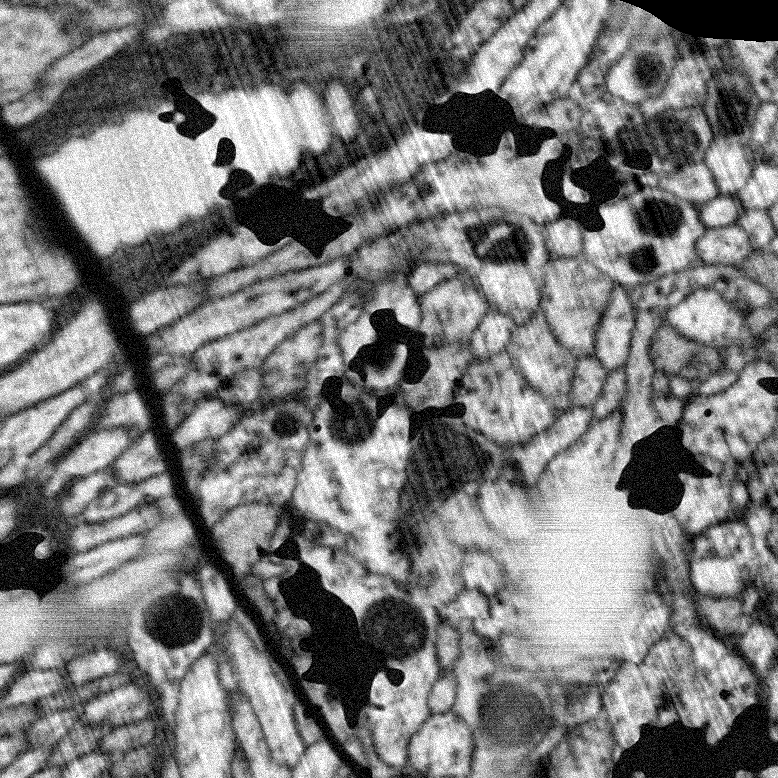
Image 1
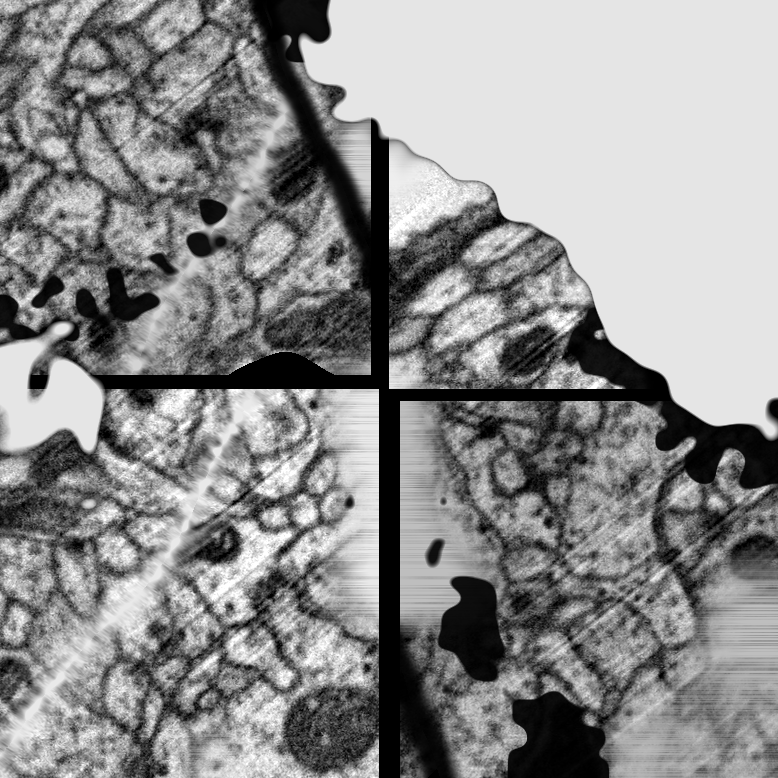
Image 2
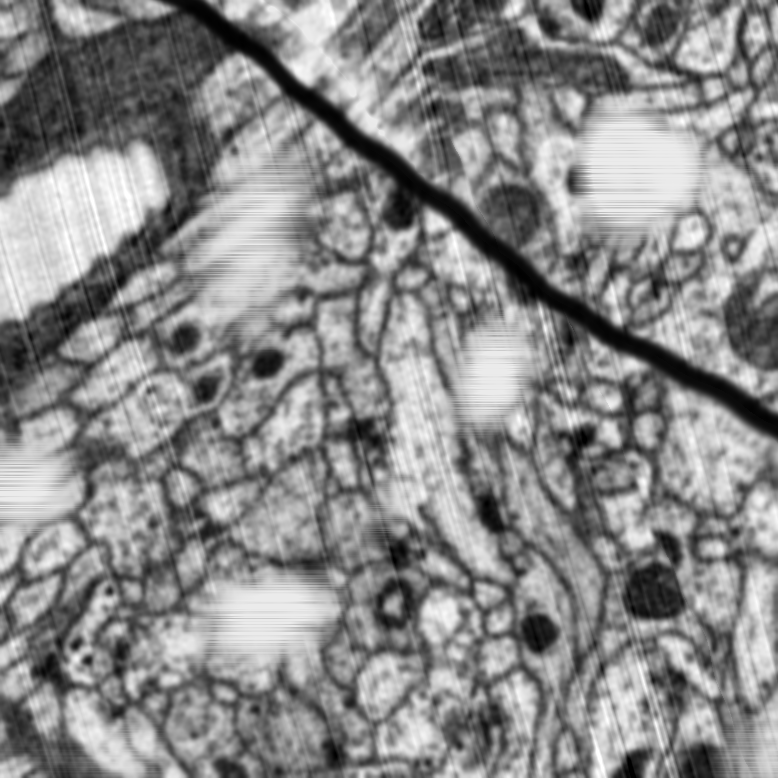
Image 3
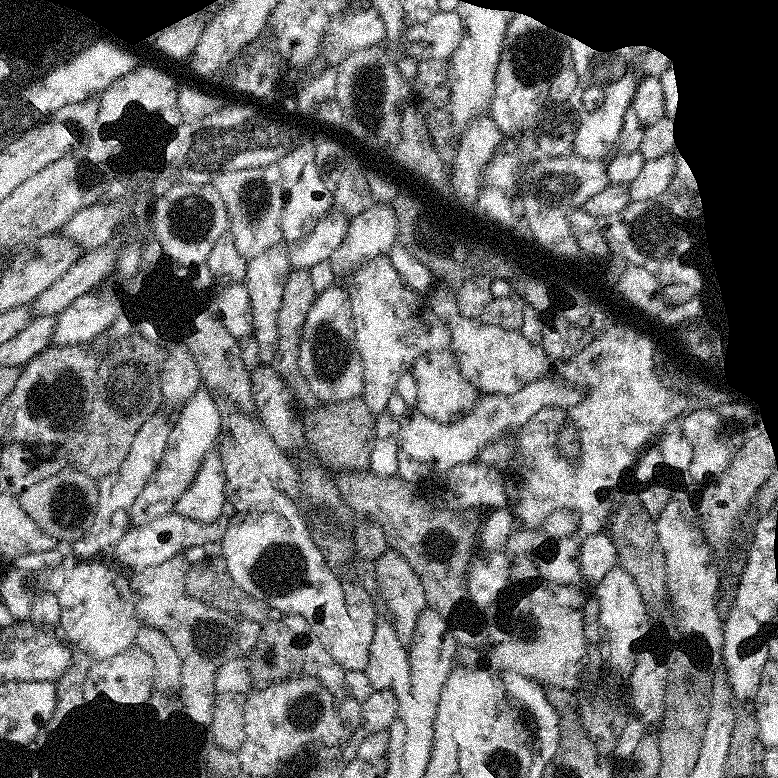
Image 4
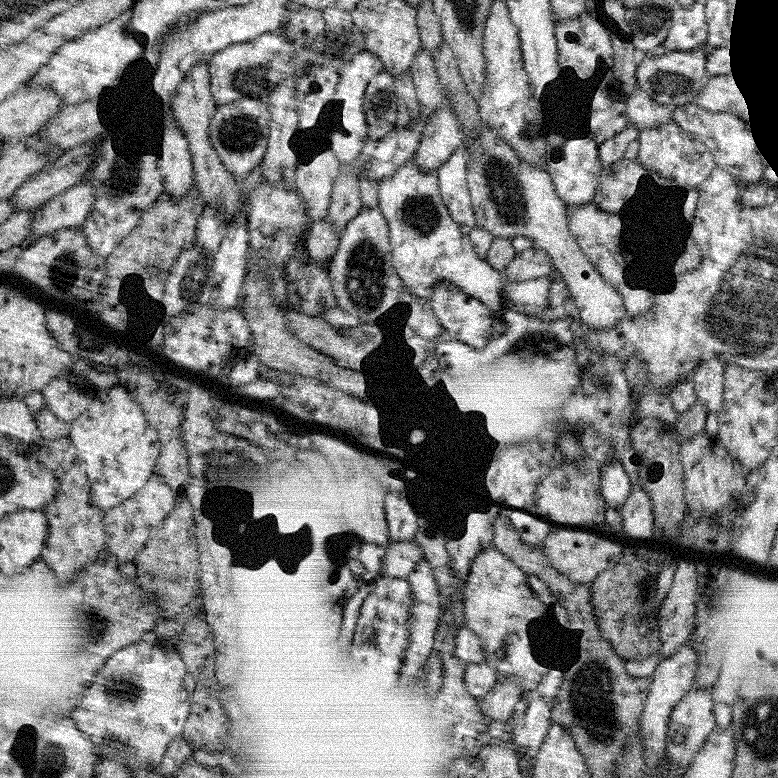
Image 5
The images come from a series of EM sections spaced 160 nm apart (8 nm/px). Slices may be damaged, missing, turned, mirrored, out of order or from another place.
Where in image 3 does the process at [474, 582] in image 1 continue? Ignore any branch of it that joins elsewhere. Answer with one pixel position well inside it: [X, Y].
[519, 422]

